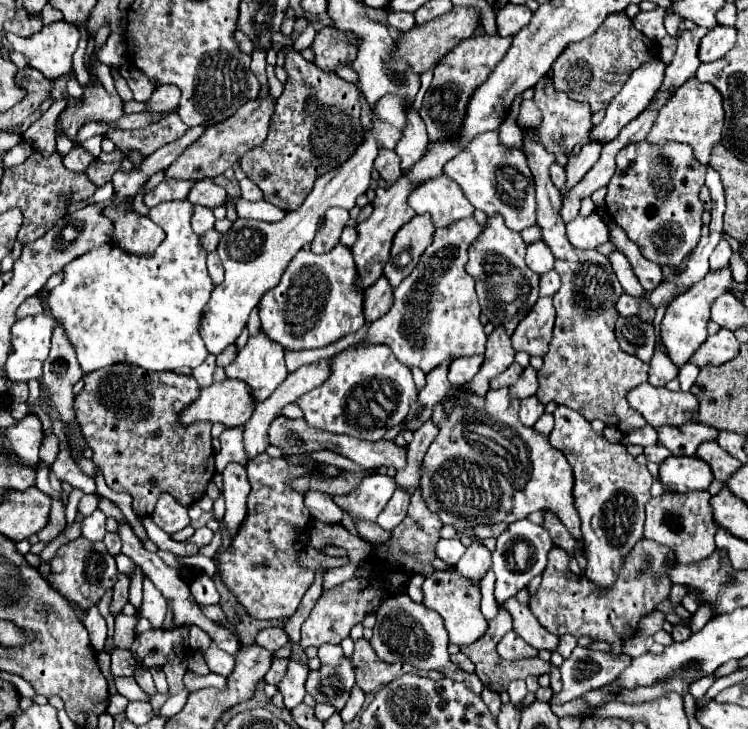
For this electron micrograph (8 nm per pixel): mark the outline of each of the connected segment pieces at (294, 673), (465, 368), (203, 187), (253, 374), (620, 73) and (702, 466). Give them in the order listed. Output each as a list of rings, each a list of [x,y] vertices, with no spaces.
[[[294,659],[288,661],[288,671],[286,675],[282,677],[282,681],[278,683],[278,691],[282,693],[284,697],[284,705],[288,709],[294,709],[296,705],[302,703],[304,695],[306,695],[306,689],[304,689],[304,683],[306,683],[306,677],[308,677],[310,669]]]
[[[480,355],[480,357],[460,357],[460,361],[452,361],[448,381],[456,383],[456,385],[464,385],[464,383],[472,381],[472,377],[478,373],[482,361],[484,361],[484,355]]]
[[[196,181],[196,185],[188,193],[188,201],[192,205],[202,205],[208,209],[222,205],[224,197],[226,197],[226,191],[218,187],[214,181]]]
[[[264,333],[248,339],[246,347],[238,351],[236,359],[224,371],[230,379],[244,381],[256,403],[268,399],[288,375],[284,367],[284,349]]]
[[[614,13],[600,25],[600,29],[596,29],[596,33],[564,49],[564,53],[552,65],[552,83],[556,91],[564,91],[568,97],[588,103],[592,113],[596,113],[610,105],[634,69],[654,61],[656,57],[658,43],[634,29],[632,21],[624,13]]]
[[[670,455],[668,461],[660,465],[660,483],[668,491],[706,491],[714,475],[710,467],[698,457],[676,457]]]

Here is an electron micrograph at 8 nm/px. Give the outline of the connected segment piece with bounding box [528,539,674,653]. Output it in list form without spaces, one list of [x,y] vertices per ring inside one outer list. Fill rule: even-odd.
[[[640,539],[626,557],[624,569],[618,575],[614,587],[610,591],[600,591],[582,573],[574,575],[568,569],[568,553],[560,547],[554,547],[552,553],[548,553],[548,565],[542,573],[540,589],[536,591],[528,607],[550,633],[558,637],[566,633],[574,637],[588,635],[594,641],[610,643],[612,653],[620,653],[622,635],[634,633],[638,629],[638,621],[644,615],[652,613],[660,601],[668,599],[670,595],[668,561],[674,561],[674,553],[668,547],[648,539]]]

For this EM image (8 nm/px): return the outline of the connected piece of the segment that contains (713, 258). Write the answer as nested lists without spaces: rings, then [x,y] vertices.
[[[722,239],[722,241],[716,245],[714,253],[710,255],[710,269],[716,271],[716,269],[726,267],[728,261],[730,261],[730,257],[732,257],[732,247],[730,247],[730,243],[728,243],[726,239]]]

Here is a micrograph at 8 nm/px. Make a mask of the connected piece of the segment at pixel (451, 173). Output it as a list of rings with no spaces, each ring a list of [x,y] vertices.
[[[498,131],[482,133],[480,137],[476,137],[476,141],[472,141],[472,145],[464,149],[464,153],[458,153],[456,157],[452,157],[452,161],[448,161],[448,165],[444,165],[444,173],[460,185],[464,197],[476,209],[484,211],[486,215],[502,215],[508,229],[522,231],[536,223],[536,189],[534,189],[534,177],[526,165],[526,157],[518,149],[502,145],[498,139]]]

